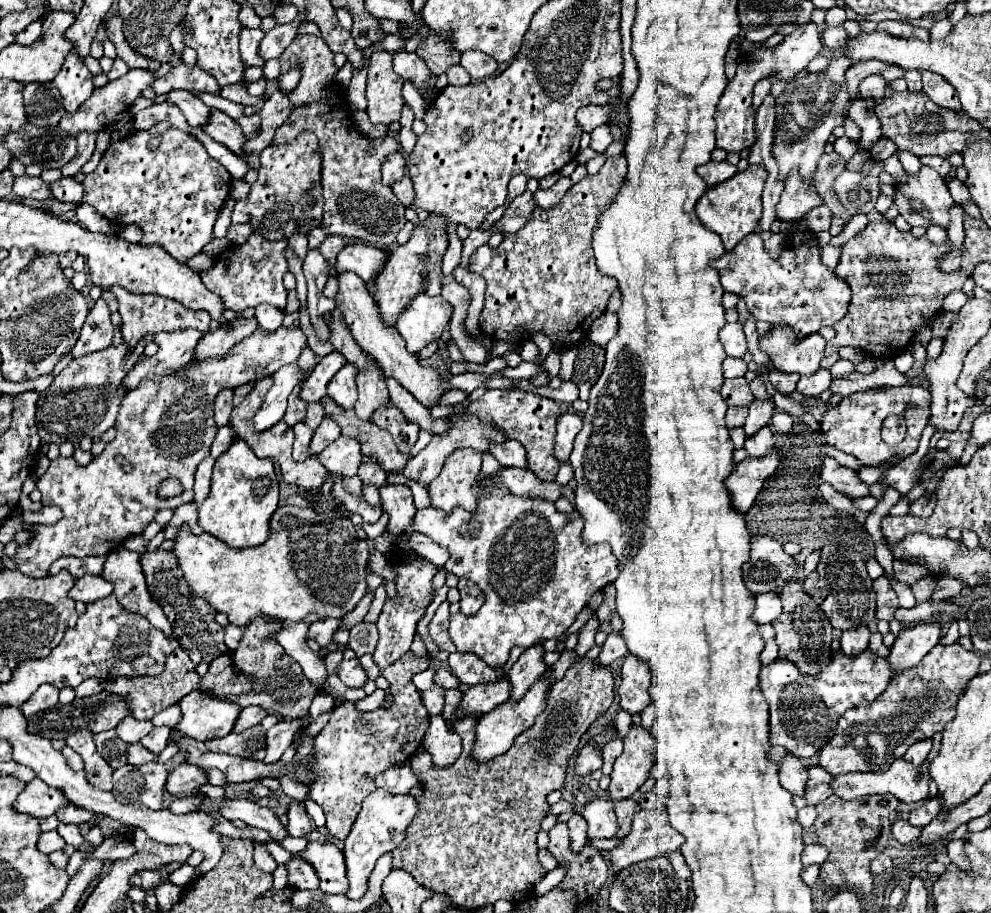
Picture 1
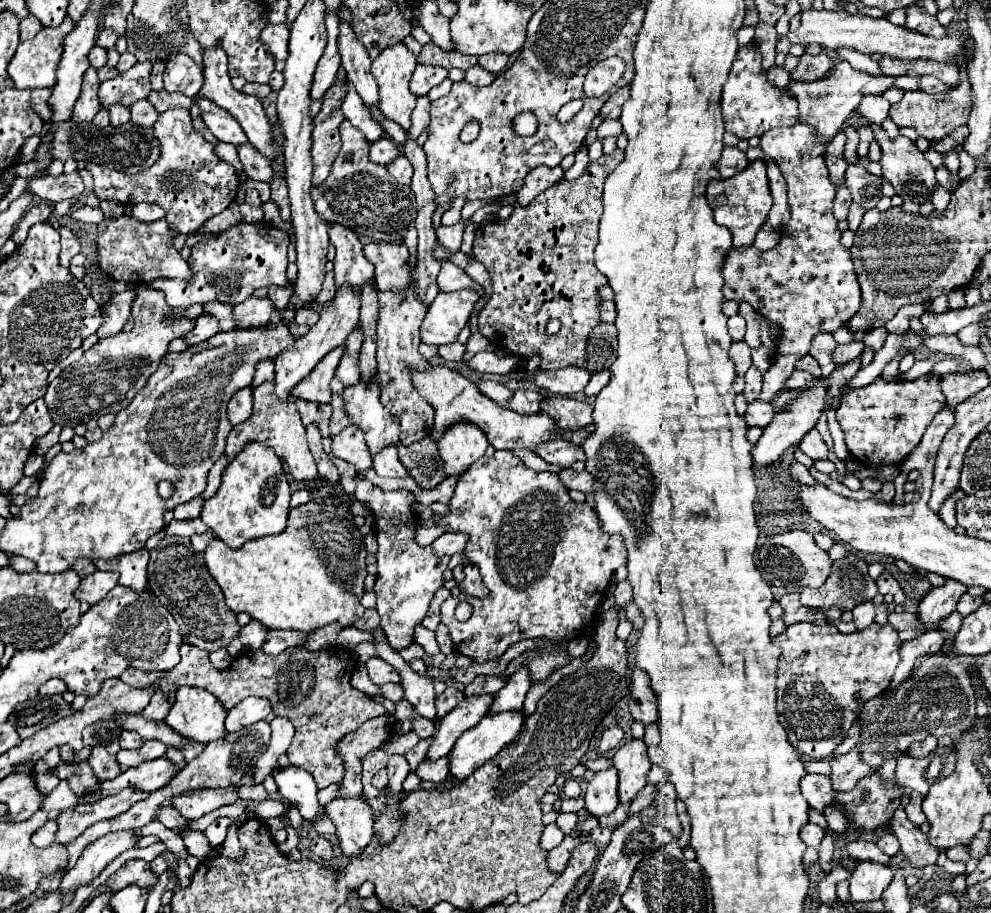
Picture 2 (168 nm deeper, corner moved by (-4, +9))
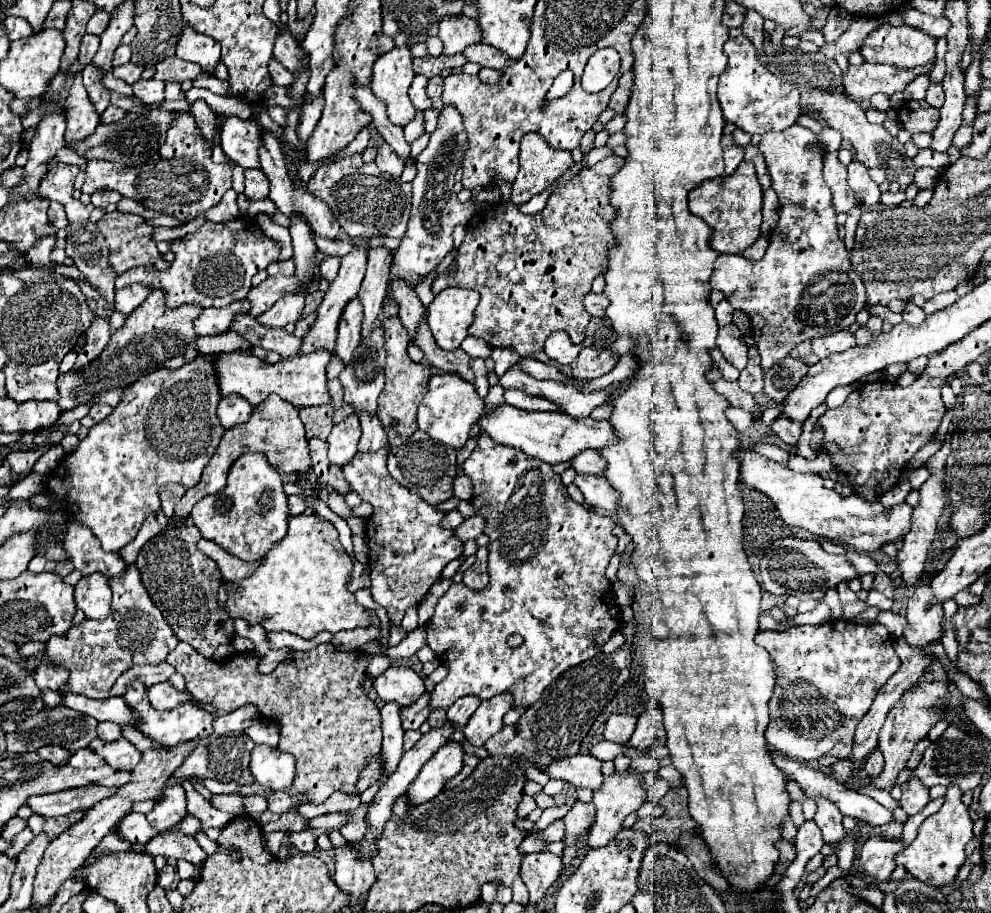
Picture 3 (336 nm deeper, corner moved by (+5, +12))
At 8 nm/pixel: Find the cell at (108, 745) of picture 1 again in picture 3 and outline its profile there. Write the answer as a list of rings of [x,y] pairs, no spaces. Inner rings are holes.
[[[44,707],[32,717],[26,717],[24,721],[16,723],[14,733],[6,733],[6,751],[8,753],[26,753],[26,751],[38,751],[44,745],[60,745],[62,749],[68,749],[70,753],[88,747],[92,739],[96,739],[96,719],[90,719],[82,715],[80,711],[68,709],[68,707]]]

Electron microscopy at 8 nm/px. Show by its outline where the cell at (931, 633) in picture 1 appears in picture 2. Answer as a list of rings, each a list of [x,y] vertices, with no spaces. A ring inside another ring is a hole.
[[[947,580],[943,586],[933,588],[919,604],[917,608],[917,620],[925,630],[939,630],[939,622],[947,618],[955,606],[961,594],[965,594],[967,588],[961,582]]]

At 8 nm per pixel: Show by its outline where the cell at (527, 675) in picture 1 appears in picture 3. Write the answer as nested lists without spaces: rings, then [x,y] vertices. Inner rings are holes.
[[[508,693],[496,695],[494,699],[480,703],[476,713],[470,717],[468,725],[462,729],[466,739],[474,747],[482,747],[494,733],[498,733],[504,727],[502,717],[512,709],[510,703],[512,699]]]

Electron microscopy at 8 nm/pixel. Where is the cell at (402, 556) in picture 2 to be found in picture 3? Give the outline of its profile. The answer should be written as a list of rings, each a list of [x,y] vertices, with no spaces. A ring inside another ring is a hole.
[[[390,447],[372,453],[356,453],[356,457],[342,467],[346,481],[368,503],[374,505],[374,513],[366,521],[366,535],[370,545],[370,579],[372,599],[384,605],[394,625],[400,625],[404,611],[418,605],[428,589],[440,579],[442,569],[464,553],[464,541],[456,539],[452,529],[440,525],[446,511],[426,503],[420,495],[414,495],[402,487],[386,469]]]

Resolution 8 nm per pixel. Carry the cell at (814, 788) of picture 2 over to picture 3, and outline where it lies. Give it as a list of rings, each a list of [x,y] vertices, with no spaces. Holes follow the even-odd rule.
[[[816,797],[816,805],[818,805],[818,811],[814,821],[822,831],[824,843],[838,843],[846,835],[842,827],[842,813],[826,797]]]

